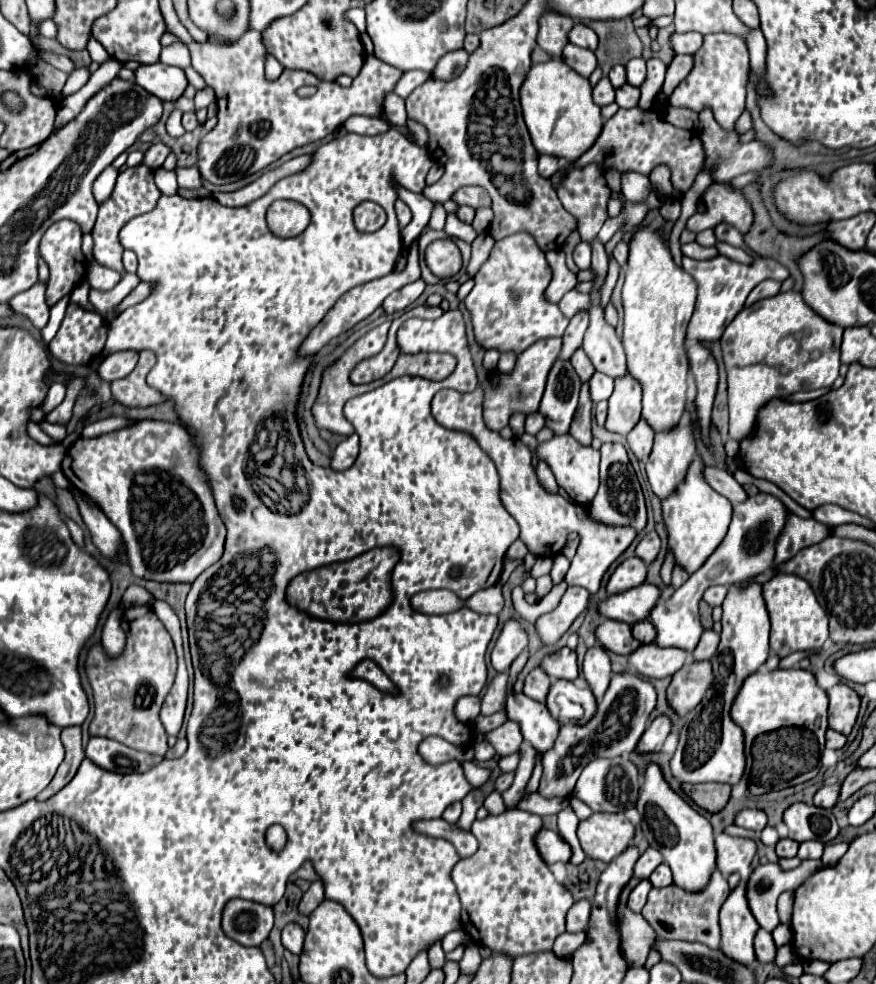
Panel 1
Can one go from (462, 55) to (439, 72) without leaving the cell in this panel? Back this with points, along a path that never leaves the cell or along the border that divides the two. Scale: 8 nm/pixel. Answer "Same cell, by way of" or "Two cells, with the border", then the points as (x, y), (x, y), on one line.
Same cell, by way of (448, 59)

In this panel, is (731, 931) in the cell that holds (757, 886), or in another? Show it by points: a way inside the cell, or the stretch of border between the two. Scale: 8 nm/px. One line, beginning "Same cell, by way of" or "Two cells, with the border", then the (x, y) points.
Two cells, with the border (747, 877), (747, 899), (750, 905), (750, 910), (752, 910), (754, 918), (756, 918), (758, 924), (761, 927)

